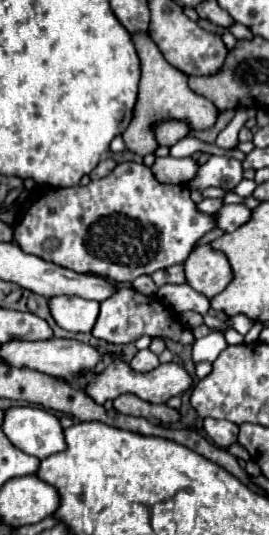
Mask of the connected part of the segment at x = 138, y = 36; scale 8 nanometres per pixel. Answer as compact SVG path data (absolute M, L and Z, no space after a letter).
M132 33L132 41L138 51L138 57L140 57L142 79L140 79L140 91L138 91L138 101L134 107L132 121L130 121L128 129L122 133L126 149L130 149L132 153L138 153L142 157L154 153L158 147L158 141L154 139L154 125L162 123L162 119L184 121L194 131L210 129L218 119L218 109L214 107L214 103L210 103L202 95L196 95L188 87L186 75L182 75L182 71L178 71L178 69L170 67L170 63L166 63L164 55L158 51L158 47L154 45L154 41L150 39L148 33Z

